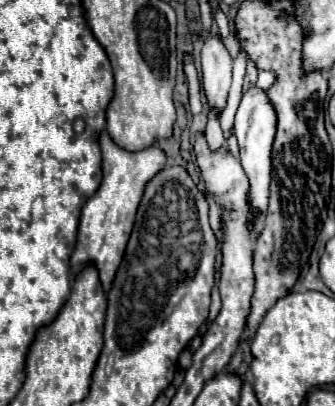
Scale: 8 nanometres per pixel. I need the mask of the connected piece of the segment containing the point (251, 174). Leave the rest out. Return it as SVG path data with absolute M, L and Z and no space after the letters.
M251 86L247 92L243 92L239 110L235 114L235 136L239 140L241 164L251 184L251 206L257 212L267 208L267 196L270 193L271 183L271 148L273 148L273 138L275 138L275 126L277 126L277 112L267 92L259 86Z

